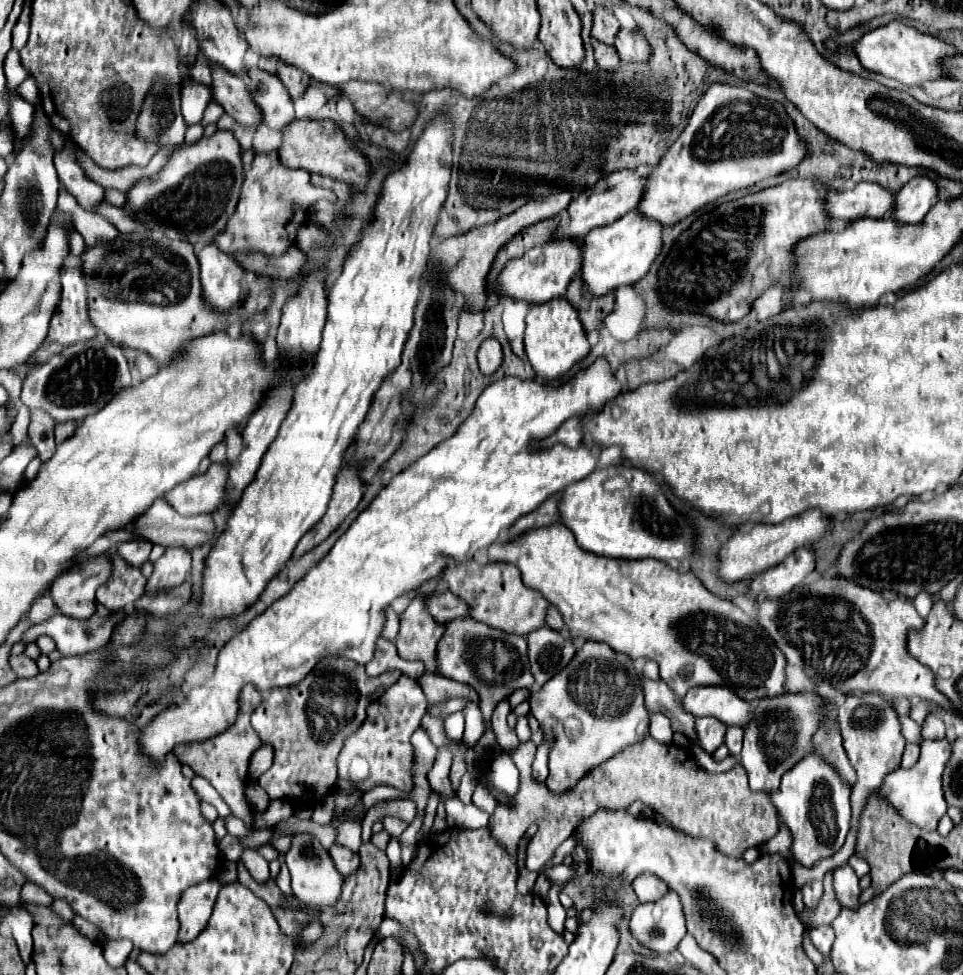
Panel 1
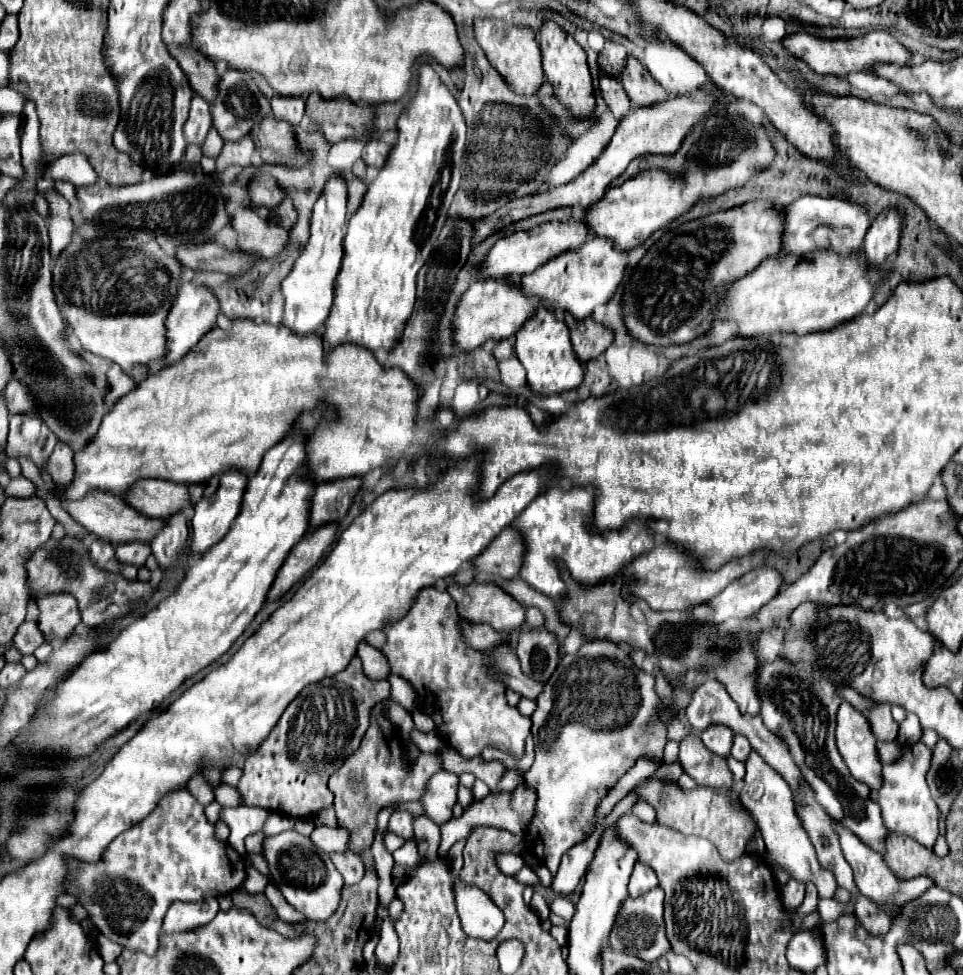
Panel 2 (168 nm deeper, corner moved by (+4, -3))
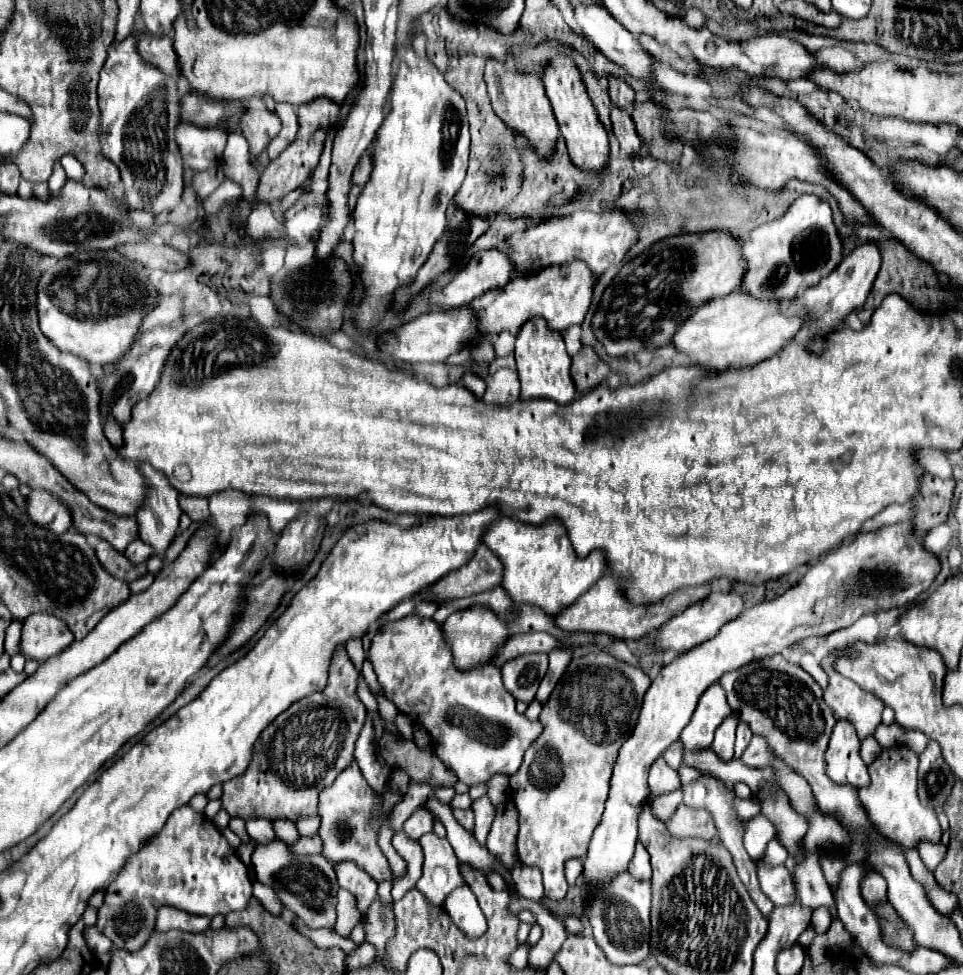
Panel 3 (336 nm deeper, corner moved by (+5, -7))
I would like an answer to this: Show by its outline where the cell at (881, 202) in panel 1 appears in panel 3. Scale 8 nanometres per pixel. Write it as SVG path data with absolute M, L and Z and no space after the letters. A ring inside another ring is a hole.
M803 194L789 206L789 210L781 218L761 224L743 240L743 256L747 260L747 272L743 278L743 288L747 292L761 298L795 298L799 288L819 284L821 278L829 276L829 272L837 268L837 264L843 260L843 242L835 228L829 204L813 194Z

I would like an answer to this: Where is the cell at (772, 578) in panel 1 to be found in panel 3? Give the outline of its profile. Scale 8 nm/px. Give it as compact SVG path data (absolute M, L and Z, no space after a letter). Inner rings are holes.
M715 592L715 594L709 594L705 600L689 606L685 612L677 614L675 618L671 618L669 622L665 622L661 628L659 628L659 638L657 638L657 644L665 650L679 650L679 652L687 652L689 648L713 638L729 620L735 620L737 614L745 608L745 602L743 602L743 596L737 594L737 592Z

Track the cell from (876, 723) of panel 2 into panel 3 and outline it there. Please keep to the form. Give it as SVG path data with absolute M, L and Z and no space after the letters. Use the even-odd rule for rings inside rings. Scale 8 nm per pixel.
M835 650L821 662L823 670L829 676L829 686L827 686L823 698L831 706L835 718L851 720L857 728L859 738L865 740L867 736L873 736L873 732L881 724L883 702L833 670L833 660L837 654L839 652Z

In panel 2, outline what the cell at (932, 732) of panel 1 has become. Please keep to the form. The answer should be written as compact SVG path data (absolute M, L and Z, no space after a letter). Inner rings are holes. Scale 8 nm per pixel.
M908 714L904 718L904 722L900 722L900 726L898 726L898 738L896 738L896 742L900 746L914 744L914 742L920 740L920 734L922 734L922 728L918 724L918 718L914 714Z

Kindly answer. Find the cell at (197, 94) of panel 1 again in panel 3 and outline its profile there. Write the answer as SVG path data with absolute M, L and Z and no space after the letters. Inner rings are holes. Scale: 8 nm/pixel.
M179 122L175 140L181 148L183 166L195 172L215 168L227 142L227 132L219 128L201 128L191 122Z

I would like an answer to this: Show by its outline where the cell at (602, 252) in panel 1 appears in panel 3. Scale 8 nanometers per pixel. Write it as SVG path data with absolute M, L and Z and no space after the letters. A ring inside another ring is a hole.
M573 260L573 264L543 268L531 276L513 278L505 288L485 292L469 306L475 310L479 320L479 330L483 334L499 334L501 330L509 330L517 334L519 328L535 316L545 318L549 328L557 332L565 332L573 324L581 324L585 314L589 312L595 280L597 278L593 276L593 272L589 272L589 268L581 264L581 260Z

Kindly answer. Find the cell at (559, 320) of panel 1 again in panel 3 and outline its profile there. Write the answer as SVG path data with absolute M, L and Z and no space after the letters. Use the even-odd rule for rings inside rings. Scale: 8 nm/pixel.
M533 318L521 326L521 332L517 334L517 342L515 342L515 360L517 360L523 400L545 398L557 404L569 404L575 398L577 390L569 374L571 358L565 350L563 336L559 332L549 332L549 326L545 324L545 320Z

